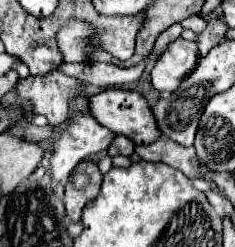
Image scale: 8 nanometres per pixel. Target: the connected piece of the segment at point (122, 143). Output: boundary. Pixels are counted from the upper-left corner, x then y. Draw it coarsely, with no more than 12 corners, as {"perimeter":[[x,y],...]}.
{"perimeter":[[116,135],[108,147],[108,155],[134,153],[134,143]]}

